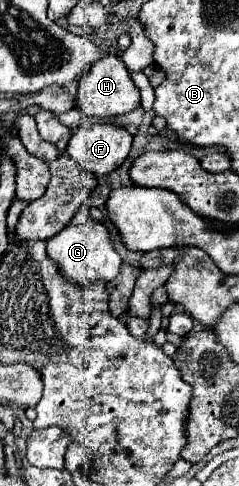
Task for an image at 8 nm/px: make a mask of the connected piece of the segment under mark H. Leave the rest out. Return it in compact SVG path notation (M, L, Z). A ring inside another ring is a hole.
M105 55L103 59L95 61L91 69L78 80L76 104L87 117L113 117L125 115L139 107L139 89L133 83L125 63L117 55Z

